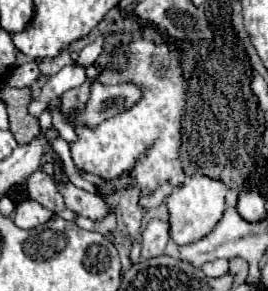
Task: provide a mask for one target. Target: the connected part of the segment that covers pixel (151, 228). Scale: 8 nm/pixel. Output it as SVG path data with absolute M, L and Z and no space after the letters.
M151 220L141 232L141 256L155 258L161 256L169 242L169 224L163 220Z

